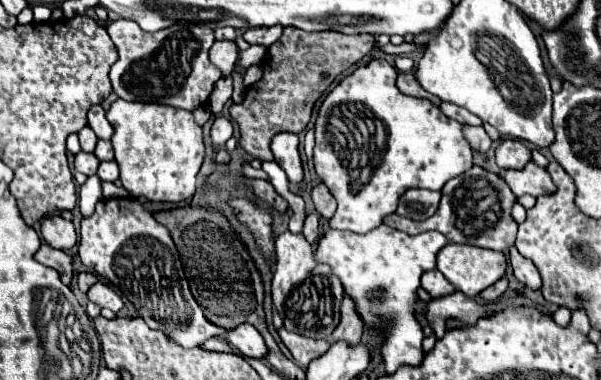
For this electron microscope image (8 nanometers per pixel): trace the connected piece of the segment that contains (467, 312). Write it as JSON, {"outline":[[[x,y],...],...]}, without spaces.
{"outline":[[[453,292],[449,296],[437,298],[427,306],[427,318],[437,338],[443,336],[447,318],[459,318],[463,324],[475,324],[477,318],[485,314],[489,312],[483,306],[479,306],[473,298],[467,298],[463,292]]]}

